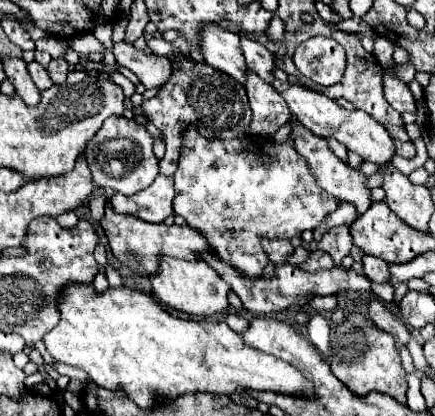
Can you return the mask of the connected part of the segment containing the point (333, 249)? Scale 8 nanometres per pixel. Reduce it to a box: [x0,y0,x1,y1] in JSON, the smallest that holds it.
[311,226,353,268]

